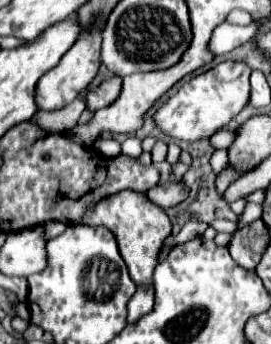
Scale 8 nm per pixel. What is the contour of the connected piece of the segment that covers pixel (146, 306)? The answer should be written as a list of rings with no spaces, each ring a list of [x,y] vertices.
[[[138,287],[134,297],[128,301],[128,317],[126,321],[130,325],[134,325],[140,317],[144,317],[146,313],[152,311],[152,305],[154,305],[154,287]]]

